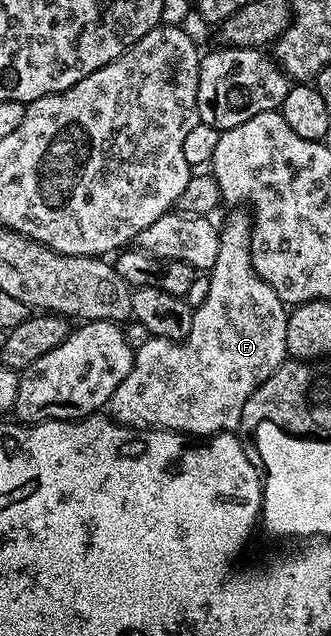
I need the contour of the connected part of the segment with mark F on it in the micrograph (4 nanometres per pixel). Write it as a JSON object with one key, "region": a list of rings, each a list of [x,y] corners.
{"region":[[[242,206],[231,207],[229,211],[230,213],[226,216],[226,225],[221,225],[218,233],[216,262],[208,272],[210,278],[208,298],[204,298],[202,305],[193,309],[194,317],[192,318],[191,333],[179,341],[165,340],[156,336],[151,336],[149,340],[141,341],[134,353],[134,365],[128,374],[128,378],[124,378],[124,382],[120,382],[120,386],[116,386],[116,390],[112,394],[108,405],[109,415],[117,420],[118,423],[125,424],[128,428],[167,428],[170,432],[181,432],[190,438],[209,438],[215,436],[217,432],[234,432],[242,423],[244,402],[248,402],[251,394],[288,358],[286,351],[286,317],[288,308],[276,294],[276,290],[272,290],[272,286],[268,286],[268,282],[261,280],[254,272],[252,258],[250,257],[251,213]]]}

